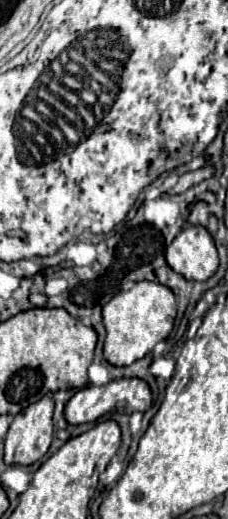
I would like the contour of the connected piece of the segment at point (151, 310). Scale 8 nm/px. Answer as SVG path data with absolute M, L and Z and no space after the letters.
M139 281L129 291L117 293L105 307L103 307L103 325L107 329L103 355L107 363L115 367L131 365L143 359L153 347L169 335L173 329L177 315L175 295L169 287L155 283L155 281Z

